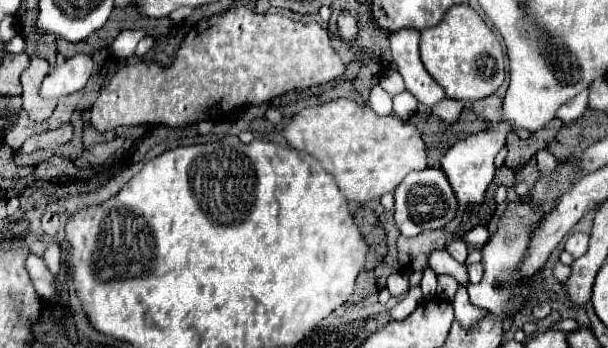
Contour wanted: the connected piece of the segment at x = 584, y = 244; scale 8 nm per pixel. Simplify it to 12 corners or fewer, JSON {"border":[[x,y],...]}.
{"border":[[572,233],[566,251],[578,259],[588,251],[590,237]]}

